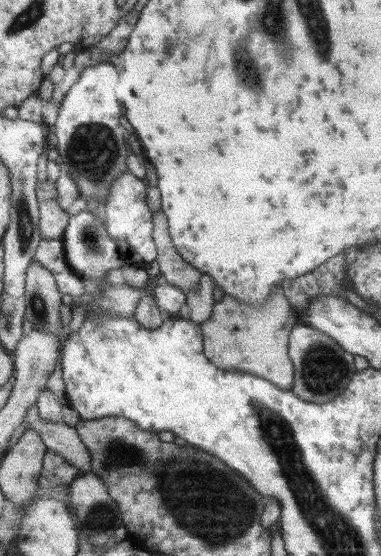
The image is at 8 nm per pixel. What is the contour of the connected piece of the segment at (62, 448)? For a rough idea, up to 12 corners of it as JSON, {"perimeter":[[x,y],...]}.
{"perimeter":[[32,405],[22,430],[38,431],[49,450],[94,473],[76,426],[47,421]]}

